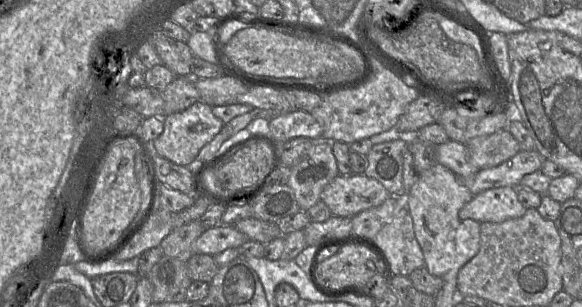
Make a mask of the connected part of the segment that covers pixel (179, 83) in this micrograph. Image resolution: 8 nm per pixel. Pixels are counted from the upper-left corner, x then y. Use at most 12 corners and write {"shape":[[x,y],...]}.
{"shape":[[176,76],[162,91],[165,115],[200,100],[193,77]]}

